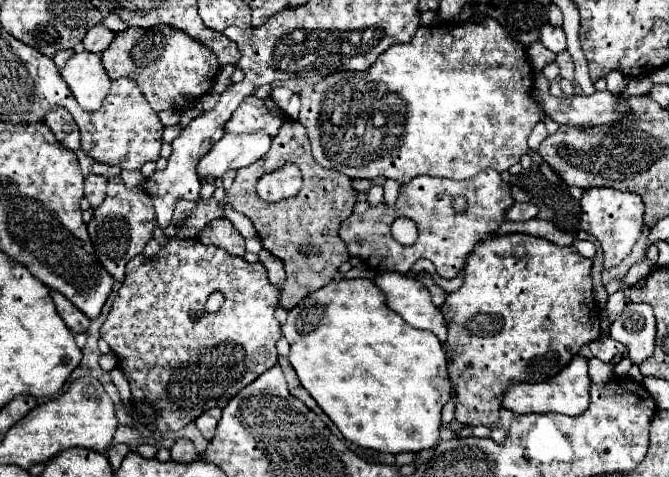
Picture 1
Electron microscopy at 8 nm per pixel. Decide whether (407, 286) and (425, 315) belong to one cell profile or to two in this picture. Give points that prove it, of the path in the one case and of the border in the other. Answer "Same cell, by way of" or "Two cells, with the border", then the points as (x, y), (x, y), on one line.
Same cell, by way of (430, 314)

